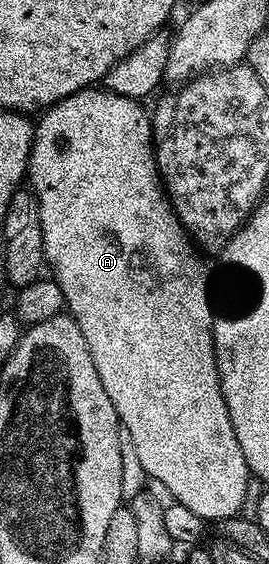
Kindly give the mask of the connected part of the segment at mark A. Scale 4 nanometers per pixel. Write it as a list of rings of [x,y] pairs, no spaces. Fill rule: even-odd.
[[[88,88],[79,90],[73,96],[69,96],[65,100],[61,100],[57,104],[46,107],[42,111],[40,122],[34,123],[35,139],[31,145],[31,155],[27,161],[26,181],[29,183],[29,189],[34,194],[39,211],[41,212],[41,236],[43,237],[43,257],[45,259],[46,269],[51,270],[50,277],[61,288],[63,293],[62,305],[65,307],[66,313],[70,314],[71,319],[77,324],[77,328],[81,328],[81,336],[85,336],[85,344],[89,344],[89,356],[93,356],[93,368],[97,368],[97,376],[101,376],[101,384],[105,384],[105,392],[109,392],[109,400],[113,400],[113,408],[119,417],[120,427],[125,431],[126,441],[135,449],[135,458],[139,461],[139,466],[152,478],[155,482],[160,482],[165,489],[172,495],[174,501],[185,504],[185,508],[189,508],[189,512],[197,512],[197,516],[201,516],[204,520],[222,520],[224,518],[233,518],[240,513],[239,510],[243,506],[243,501],[248,501],[249,487],[253,482],[253,475],[245,464],[245,456],[241,452],[241,444],[237,444],[237,435],[233,433],[233,420],[229,420],[229,408],[225,408],[225,396],[221,392],[221,380],[217,372],[217,360],[215,359],[215,349],[213,348],[213,324],[215,323],[216,311],[213,309],[213,294],[211,298],[211,282],[207,279],[207,266],[203,263],[204,255],[200,253],[194,242],[187,234],[187,229],[179,222],[175,210],[171,206],[171,199],[167,197],[167,192],[163,188],[163,179],[159,177],[159,165],[155,162],[155,139],[151,137],[151,115],[145,109],[142,101],[126,98],[120,94],[114,94],[112,90],[106,88]]]

